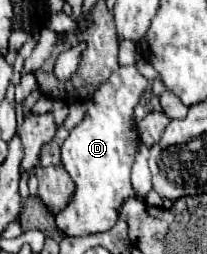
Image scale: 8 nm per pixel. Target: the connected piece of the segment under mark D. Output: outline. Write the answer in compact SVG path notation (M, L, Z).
M135 65L129 67L119 67L95 93L93 99L87 103L87 113L83 121L69 131L69 137L61 145L61 161L65 171L69 173L71 181L75 183L75 193L67 207L55 215L57 227L71 237L83 237L83 235L95 235L95 233L105 233L109 231L117 219L119 219L119 209L121 205L133 195L131 189L131 165L137 155L137 143L139 143L139 131L137 123L133 117L133 109L139 105L141 95L145 93L149 81L139 73Z

